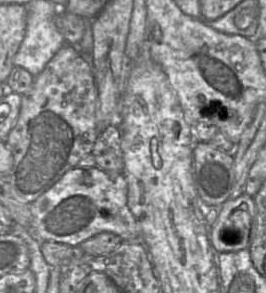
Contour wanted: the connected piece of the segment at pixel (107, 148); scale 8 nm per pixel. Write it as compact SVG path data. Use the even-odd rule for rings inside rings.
M110 125L106 127L95 141L91 154L99 168L105 171L122 173L124 158L120 130Z

